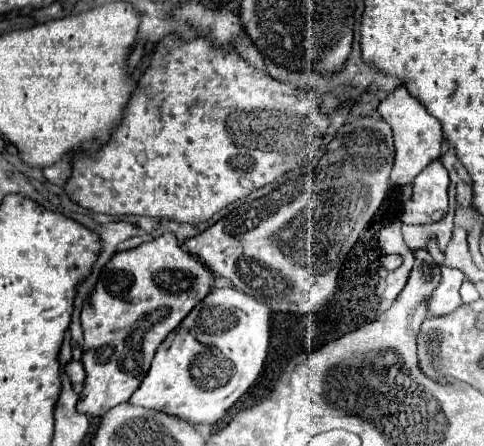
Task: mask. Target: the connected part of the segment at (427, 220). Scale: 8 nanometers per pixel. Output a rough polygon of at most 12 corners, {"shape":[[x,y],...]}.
{"shape":[[441,160],[413,180],[401,222],[431,224],[447,214],[449,174]]}

